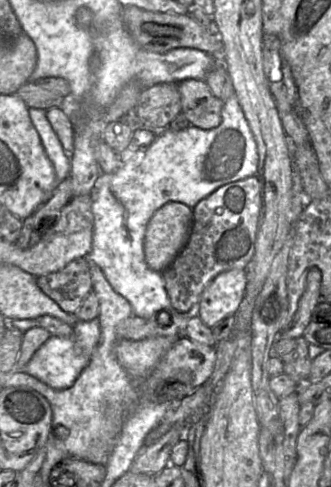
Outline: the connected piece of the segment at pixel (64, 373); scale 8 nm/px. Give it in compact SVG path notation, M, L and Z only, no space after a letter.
M98 318L90 321L77 320L72 328L73 338L50 336L33 354L23 372L56 390L71 387L81 371L86 367L90 356L97 346L100 337L100 324Z

